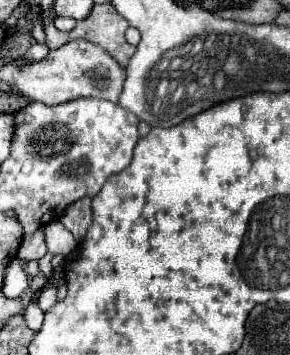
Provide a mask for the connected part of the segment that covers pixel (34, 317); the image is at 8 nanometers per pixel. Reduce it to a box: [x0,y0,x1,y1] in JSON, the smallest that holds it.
[24,303,44,331]

